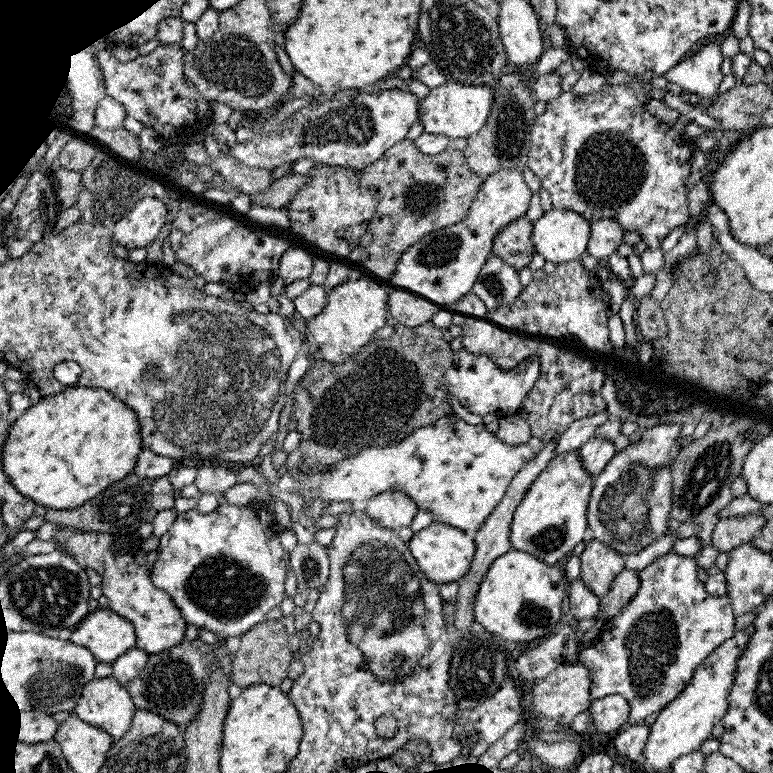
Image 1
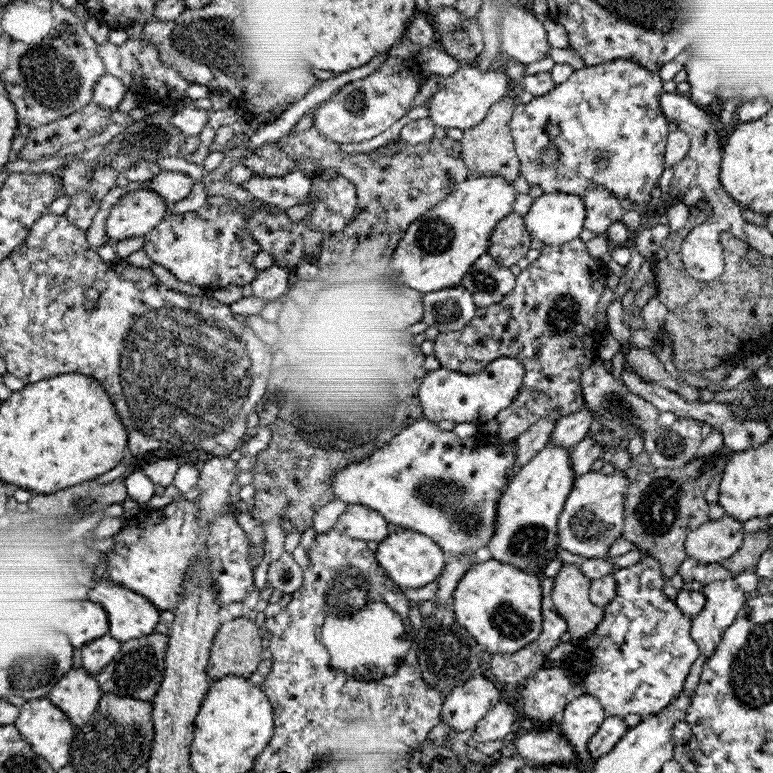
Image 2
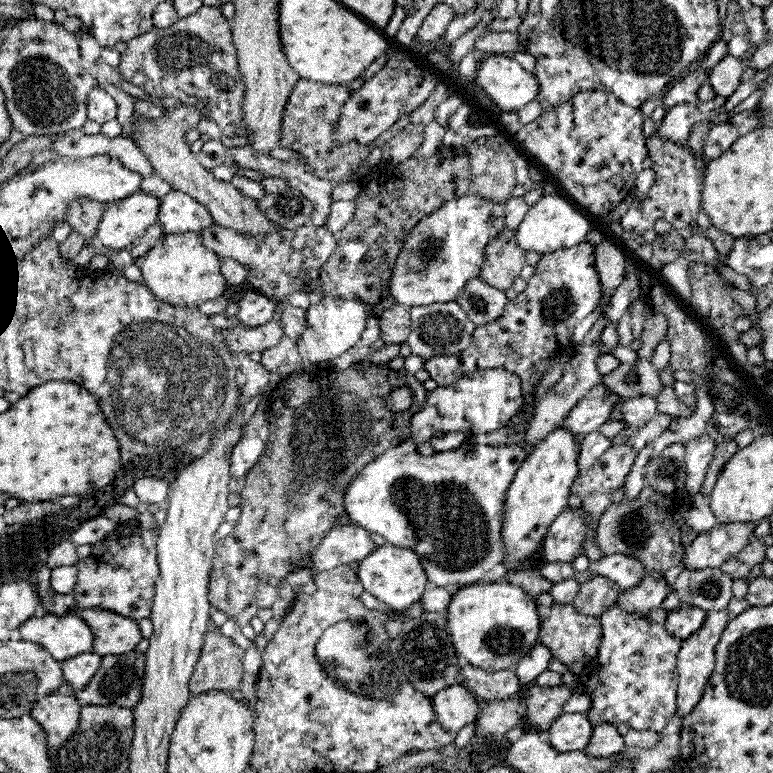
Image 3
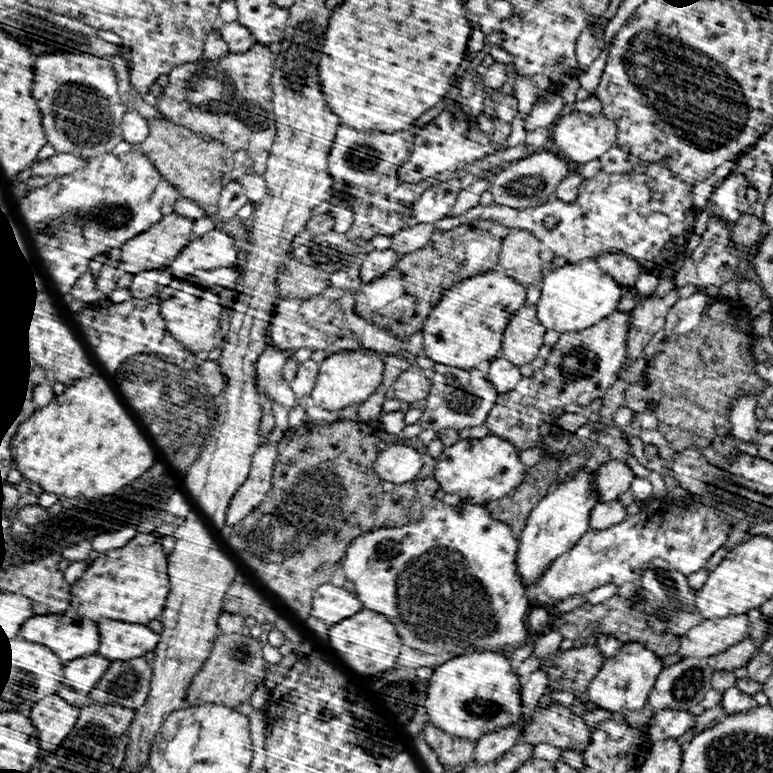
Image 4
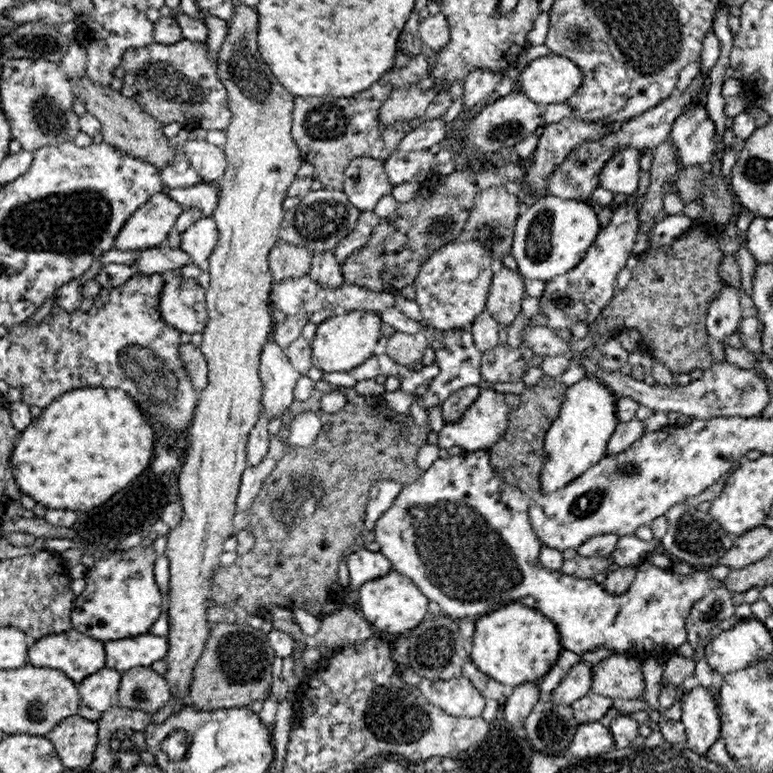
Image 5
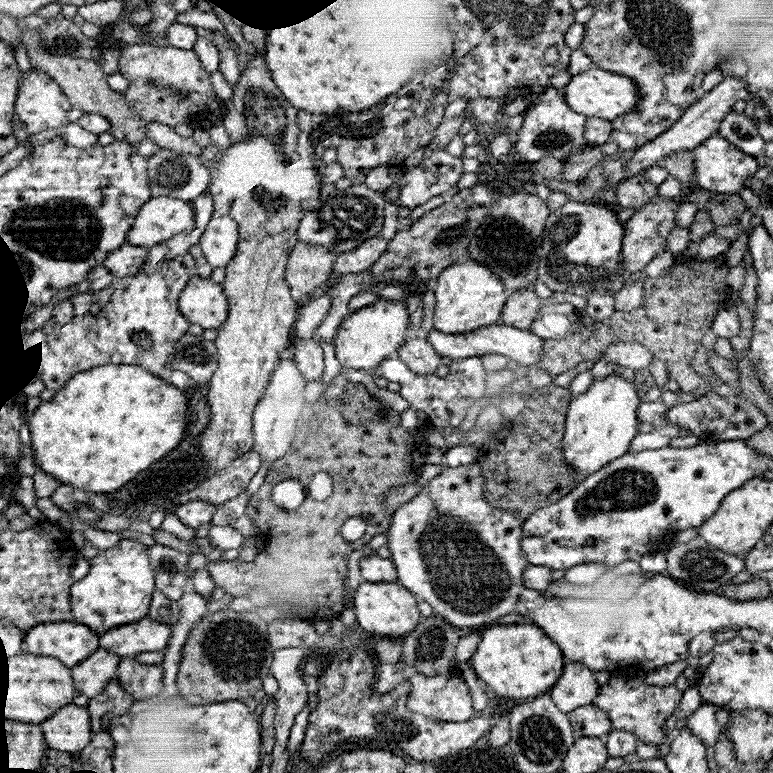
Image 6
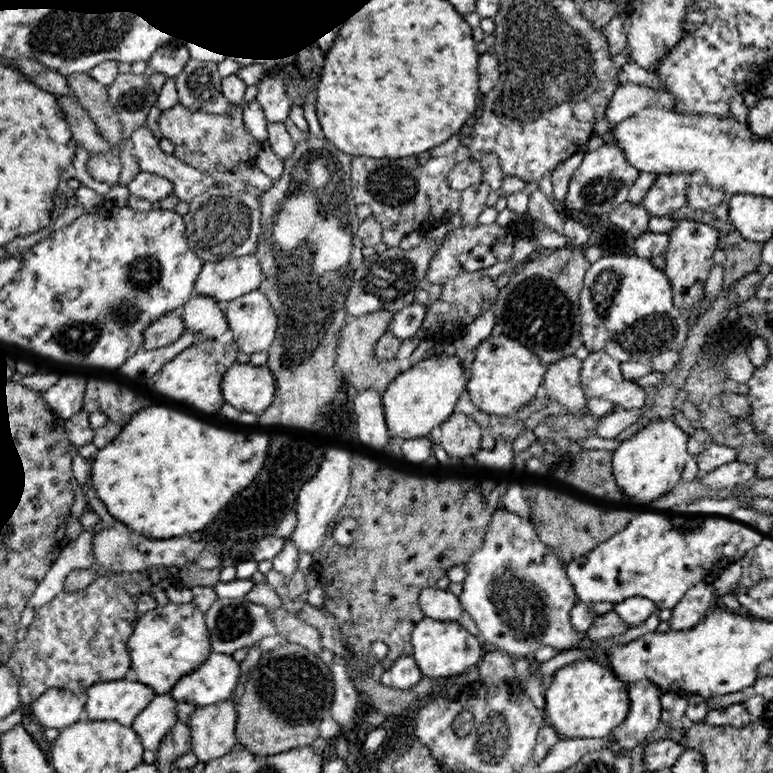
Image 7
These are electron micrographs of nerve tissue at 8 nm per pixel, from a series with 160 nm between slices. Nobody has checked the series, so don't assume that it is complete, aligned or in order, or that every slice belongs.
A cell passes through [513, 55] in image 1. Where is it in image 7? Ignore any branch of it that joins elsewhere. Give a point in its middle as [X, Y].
[722, 151]

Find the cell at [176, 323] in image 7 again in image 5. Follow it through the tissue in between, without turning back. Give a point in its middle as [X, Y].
[163, 259]

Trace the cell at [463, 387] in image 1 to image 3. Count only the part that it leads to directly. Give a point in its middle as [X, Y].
[484, 401]

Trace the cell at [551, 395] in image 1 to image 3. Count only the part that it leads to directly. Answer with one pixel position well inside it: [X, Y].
[534, 335]

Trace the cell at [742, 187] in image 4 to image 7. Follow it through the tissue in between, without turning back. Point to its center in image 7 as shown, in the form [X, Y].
[757, 218]

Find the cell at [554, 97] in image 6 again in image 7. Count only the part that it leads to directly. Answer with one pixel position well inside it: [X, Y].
[604, 182]

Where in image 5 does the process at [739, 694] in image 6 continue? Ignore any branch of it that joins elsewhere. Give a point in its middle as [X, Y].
[750, 641]

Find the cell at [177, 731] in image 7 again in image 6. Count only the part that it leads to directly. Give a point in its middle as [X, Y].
[116, 701]

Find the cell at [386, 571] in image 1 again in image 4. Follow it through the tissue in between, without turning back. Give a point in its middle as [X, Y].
[338, 722]

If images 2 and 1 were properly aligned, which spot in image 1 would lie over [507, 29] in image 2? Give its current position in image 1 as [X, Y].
[518, 38]

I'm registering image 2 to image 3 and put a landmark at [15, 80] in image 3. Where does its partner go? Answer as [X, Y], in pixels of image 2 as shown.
[29, 69]

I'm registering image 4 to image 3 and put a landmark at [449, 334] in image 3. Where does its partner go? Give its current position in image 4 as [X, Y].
[457, 396]

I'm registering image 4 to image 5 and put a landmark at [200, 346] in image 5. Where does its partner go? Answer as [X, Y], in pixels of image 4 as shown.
[209, 365]

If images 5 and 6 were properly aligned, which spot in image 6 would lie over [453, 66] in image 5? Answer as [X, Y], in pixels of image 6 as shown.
[477, 74]

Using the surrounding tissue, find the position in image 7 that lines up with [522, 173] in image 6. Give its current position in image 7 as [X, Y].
[551, 231]

